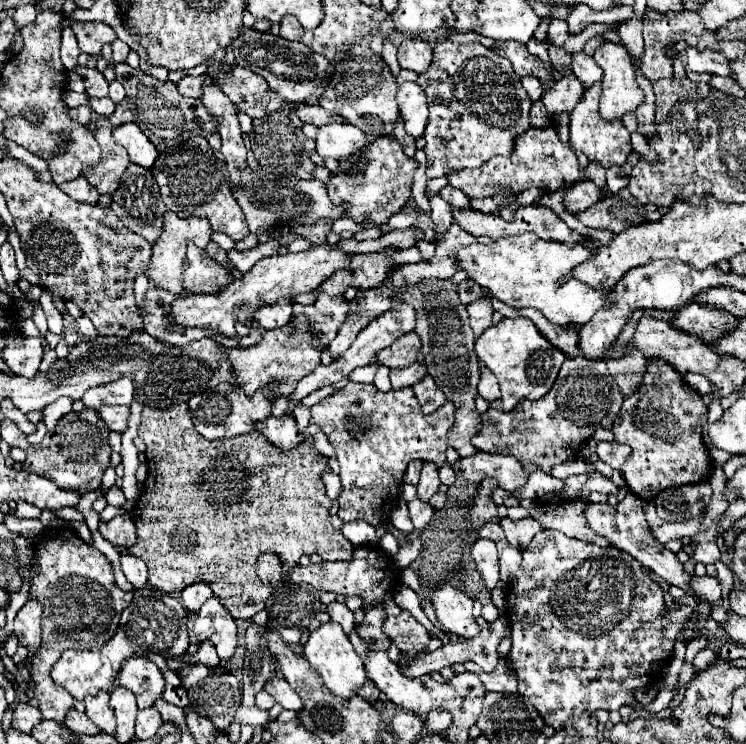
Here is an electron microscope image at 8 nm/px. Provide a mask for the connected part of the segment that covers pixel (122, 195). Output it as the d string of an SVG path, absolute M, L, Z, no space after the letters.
M130 164L128 170L124 172L122 180L120 180L120 188L112 194L112 204L110 204L112 212L124 222L124 226L128 230L132 230L134 234L140 234L142 238L146 238L150 244L158 240L160 232L162 232L162 216L168 210L160 198L158 192L158 184L152 176L152 172L148 168L142 168L138 164Z

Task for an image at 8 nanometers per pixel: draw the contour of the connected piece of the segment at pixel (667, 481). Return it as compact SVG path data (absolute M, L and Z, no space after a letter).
M662 360L648 362L644 386L624 398L622 410L612 426L616 442L632 448L632 454L622 464L622 474L628 488L642 500L652 500L664 488L708 480L712 460L702 442L706 418L708 408L704 406L702 396L690 388L672 366Z

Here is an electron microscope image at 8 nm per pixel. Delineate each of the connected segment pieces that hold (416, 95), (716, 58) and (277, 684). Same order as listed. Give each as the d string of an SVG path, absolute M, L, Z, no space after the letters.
M404 82L398 90L396 100L406 132L414 138L420 138L428 124L428 100L424 96L424 90L416 82Z
M686 48L684 52L686 52L686 56L688 56L688 68L690 68L690 70L694 70L694 72L718 74L718 76L730 76L730 68L728 68L730 60L728 60L722 52L718 52L718 50L702 50L702 52L698 52L698 48Z
M274 678L272 682L266 684L268 694L276 698L278 704L282 704L286 710L296 710L300 714L304 710L304 700L290 688L290 684L284 678Z

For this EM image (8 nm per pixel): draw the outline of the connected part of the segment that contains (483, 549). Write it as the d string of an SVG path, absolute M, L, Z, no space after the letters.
M478 540L472 546L472 556L476 560L476 566L486 582L488 590L494 590L498 580L500 580L500 572L498 572L498 554L496 554L496 544L492 540Z

